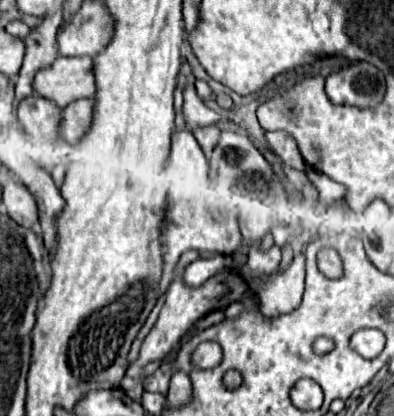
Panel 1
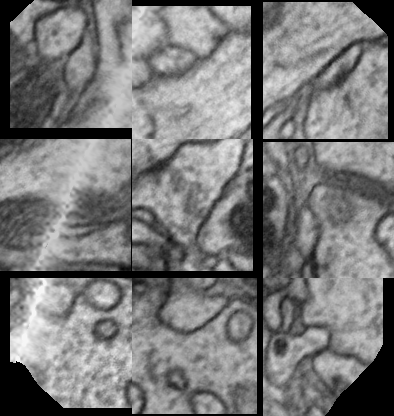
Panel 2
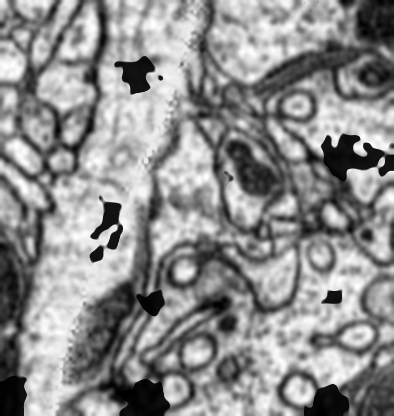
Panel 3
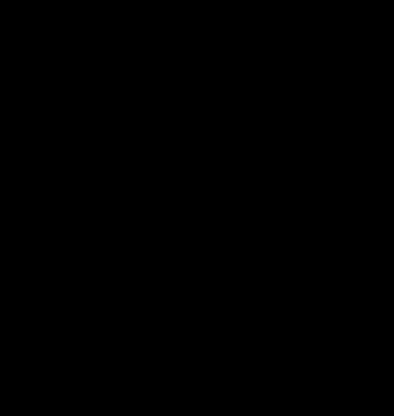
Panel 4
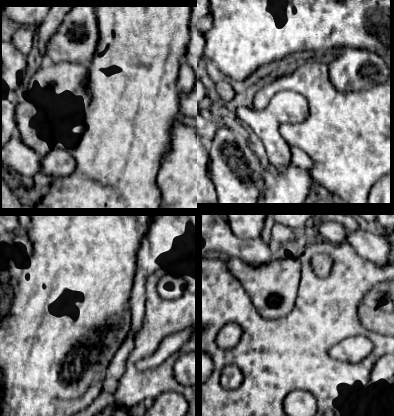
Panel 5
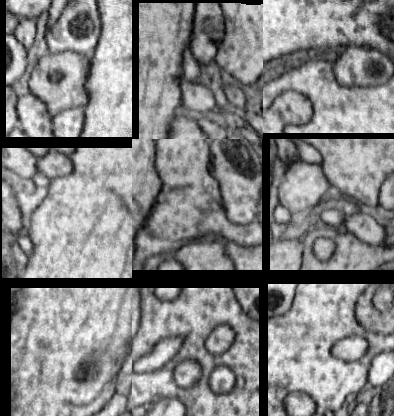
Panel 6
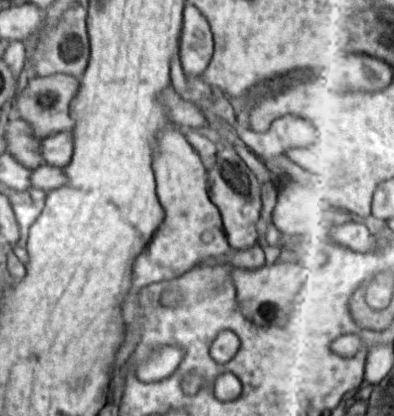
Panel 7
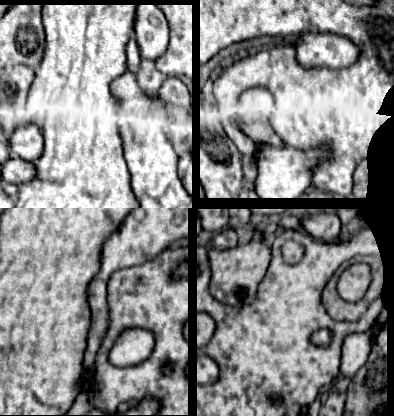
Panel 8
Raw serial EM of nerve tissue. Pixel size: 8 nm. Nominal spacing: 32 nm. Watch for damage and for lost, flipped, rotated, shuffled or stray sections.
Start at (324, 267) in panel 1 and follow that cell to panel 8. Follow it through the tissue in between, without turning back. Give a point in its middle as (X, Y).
(293, 252)

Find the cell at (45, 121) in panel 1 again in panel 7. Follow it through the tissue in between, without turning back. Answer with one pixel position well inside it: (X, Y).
(23, 146)

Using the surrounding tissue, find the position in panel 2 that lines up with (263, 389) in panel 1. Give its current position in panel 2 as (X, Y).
(119, 358)

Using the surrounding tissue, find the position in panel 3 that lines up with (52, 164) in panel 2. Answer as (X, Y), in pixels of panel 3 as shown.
(67, 287)

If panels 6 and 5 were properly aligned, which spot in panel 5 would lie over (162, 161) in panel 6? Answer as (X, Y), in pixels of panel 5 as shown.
(164, 176)

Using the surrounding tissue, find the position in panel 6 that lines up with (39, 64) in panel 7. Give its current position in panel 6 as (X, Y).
(48, 41)

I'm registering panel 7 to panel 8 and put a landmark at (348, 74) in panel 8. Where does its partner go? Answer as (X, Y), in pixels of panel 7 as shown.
(382, 95)

